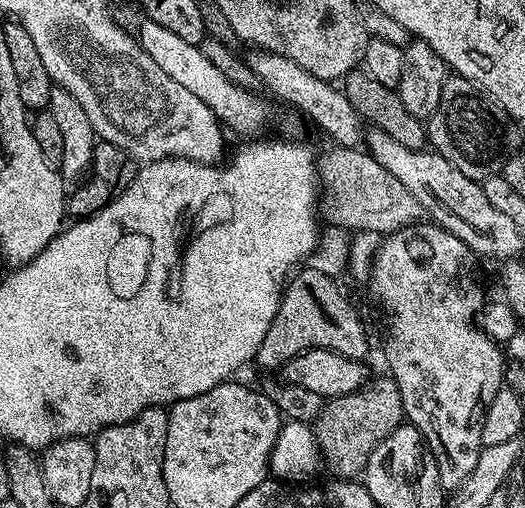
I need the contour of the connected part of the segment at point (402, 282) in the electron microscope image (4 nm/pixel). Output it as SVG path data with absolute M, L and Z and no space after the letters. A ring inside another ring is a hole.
M418 222L407 228L397 229L382 241L378 252L374 255L374 268L369 275L369 284L375 287L375 292L379 295L379 304L387 315L387 368L391 371L388 372L390 379L395 380L401 390L404 417L409 421L410 427L422 432L427 447L431 449L437 461L439 482L447 490L460 488L469 478L469 474L473 474L483 449L481 438L483 415L487 413L487 408L493 402L497 390L505 384L505 359L503 360L502 352L504 349L486 333L480 331L476 324L477 317L485 307L485 299L483 300L483 288L475 277L475 263L477 263L475 253L469 246L465 246L465 242L461 242L461 238L457 238L452 232L447 232L434 222Z

